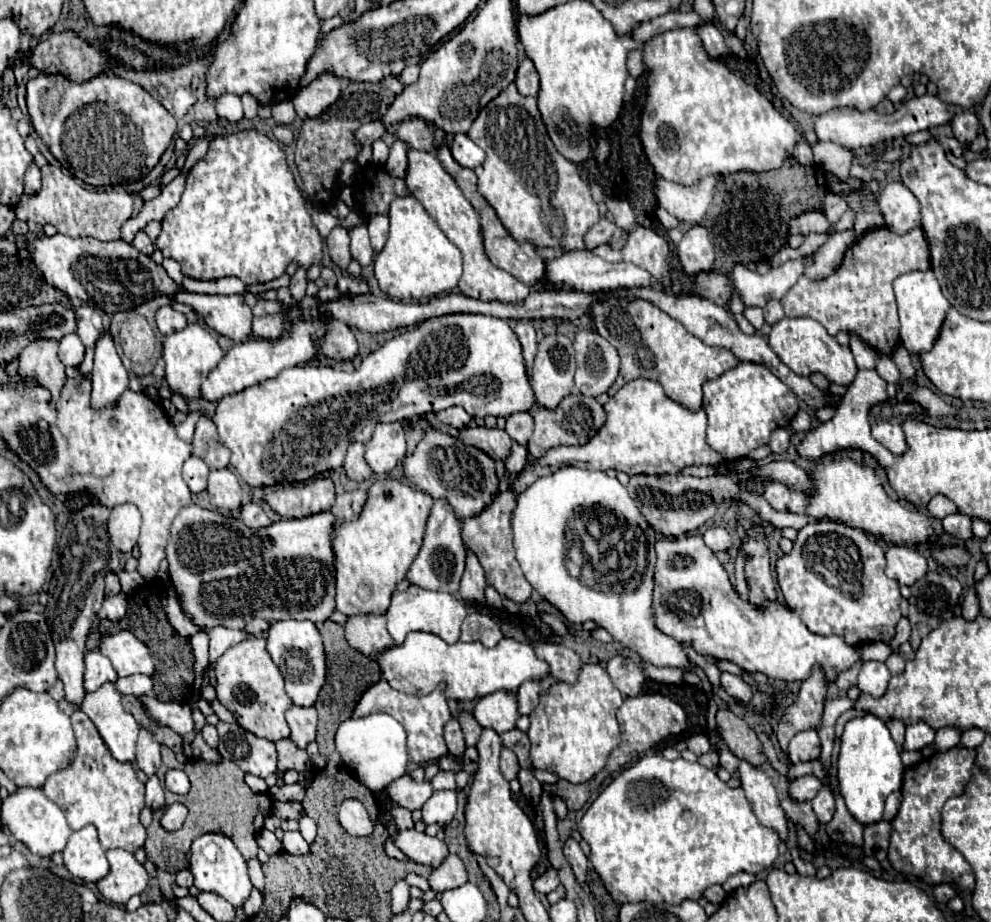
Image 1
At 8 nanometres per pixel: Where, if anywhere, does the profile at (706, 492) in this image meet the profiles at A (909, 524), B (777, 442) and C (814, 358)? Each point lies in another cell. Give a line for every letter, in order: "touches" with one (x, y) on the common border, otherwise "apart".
A: touches (787, 511)
B: apart
C: apart

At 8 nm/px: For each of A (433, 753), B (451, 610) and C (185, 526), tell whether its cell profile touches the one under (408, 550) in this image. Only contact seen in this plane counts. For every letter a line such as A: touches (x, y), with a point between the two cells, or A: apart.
A: apart
B: touches (389, 604)
C: touches (334, 564)

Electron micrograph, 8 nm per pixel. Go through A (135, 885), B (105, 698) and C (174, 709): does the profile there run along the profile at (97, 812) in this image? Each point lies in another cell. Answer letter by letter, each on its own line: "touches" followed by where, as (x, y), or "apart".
A: touches (121, 849)
B: touches (103, 738)
C: apart

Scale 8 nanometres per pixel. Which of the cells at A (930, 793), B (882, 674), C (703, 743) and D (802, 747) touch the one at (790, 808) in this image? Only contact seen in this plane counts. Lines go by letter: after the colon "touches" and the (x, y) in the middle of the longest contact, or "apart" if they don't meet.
A: apart
B: apart
C: apart
D: apart

